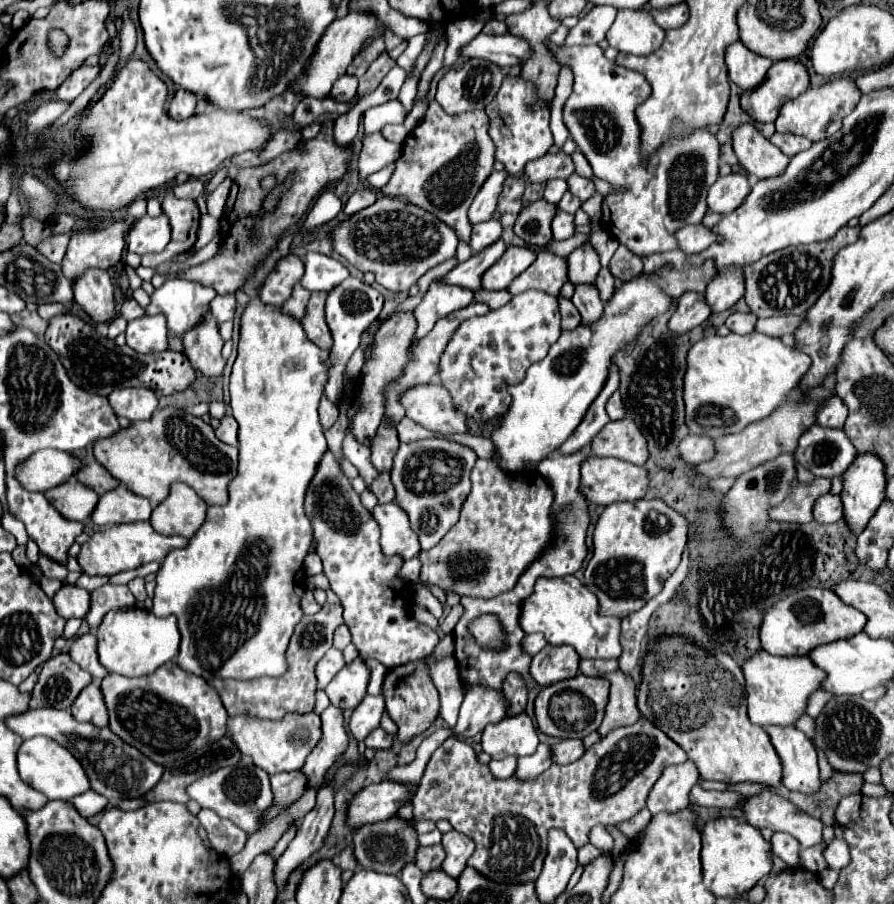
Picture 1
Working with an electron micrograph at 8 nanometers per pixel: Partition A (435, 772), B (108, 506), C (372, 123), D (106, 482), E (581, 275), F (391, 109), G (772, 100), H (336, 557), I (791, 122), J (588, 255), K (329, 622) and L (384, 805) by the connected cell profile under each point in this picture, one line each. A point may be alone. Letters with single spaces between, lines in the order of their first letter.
A
B
C F
D
E J
G
H
I
K
L

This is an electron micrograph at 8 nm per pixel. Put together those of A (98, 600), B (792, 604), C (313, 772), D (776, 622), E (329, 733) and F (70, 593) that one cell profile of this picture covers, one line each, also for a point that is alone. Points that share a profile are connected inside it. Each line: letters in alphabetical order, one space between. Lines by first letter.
A
B D
C E
F

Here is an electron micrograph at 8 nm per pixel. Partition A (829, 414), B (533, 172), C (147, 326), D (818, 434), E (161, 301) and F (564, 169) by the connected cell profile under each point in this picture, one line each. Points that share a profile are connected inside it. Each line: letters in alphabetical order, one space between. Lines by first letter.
A
B F
C
D
E

